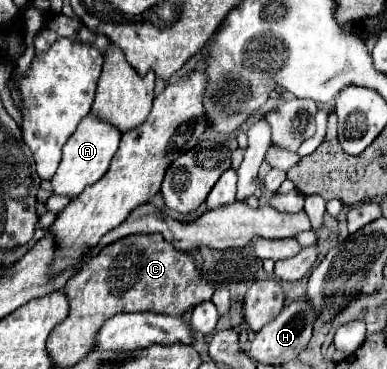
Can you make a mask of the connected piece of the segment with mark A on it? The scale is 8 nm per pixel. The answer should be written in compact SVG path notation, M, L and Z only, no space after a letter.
M92 111L80 121L78 129L74 131L74 135L66 141L64 145L64 155L60 161L60 167L56 171L56 175L52 177L52 185L54 185L54 193L56 195L70 195L76 197L84 191L84 187L94 185L110 167L110 161L118 149L120 143L120 129L114 127L110 121L100 119L98 115L94 115Z

